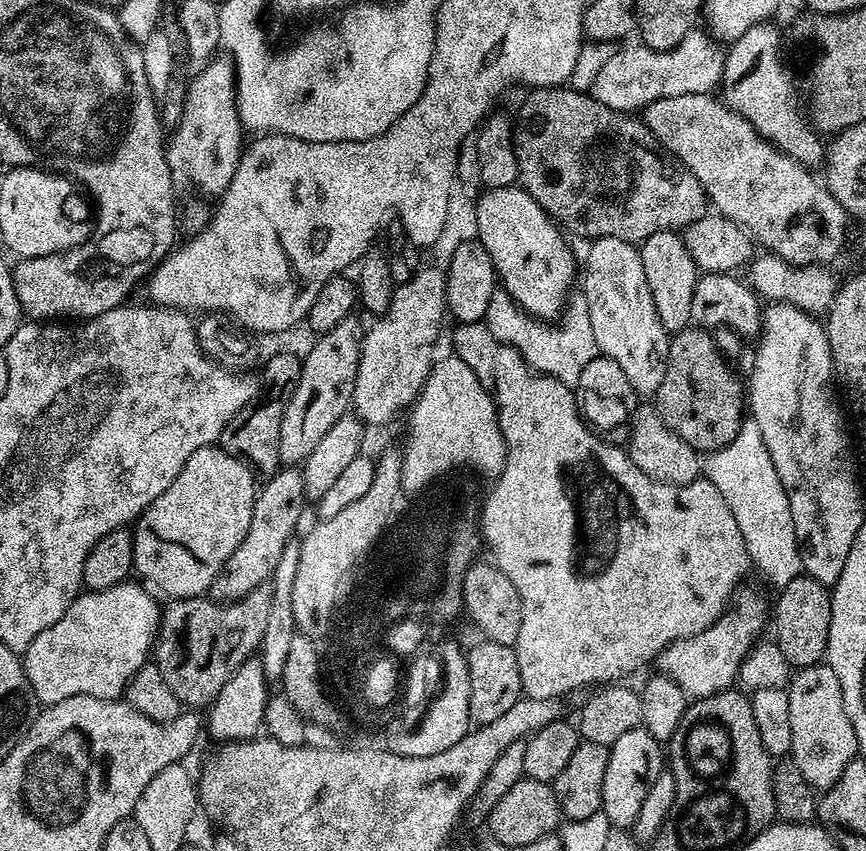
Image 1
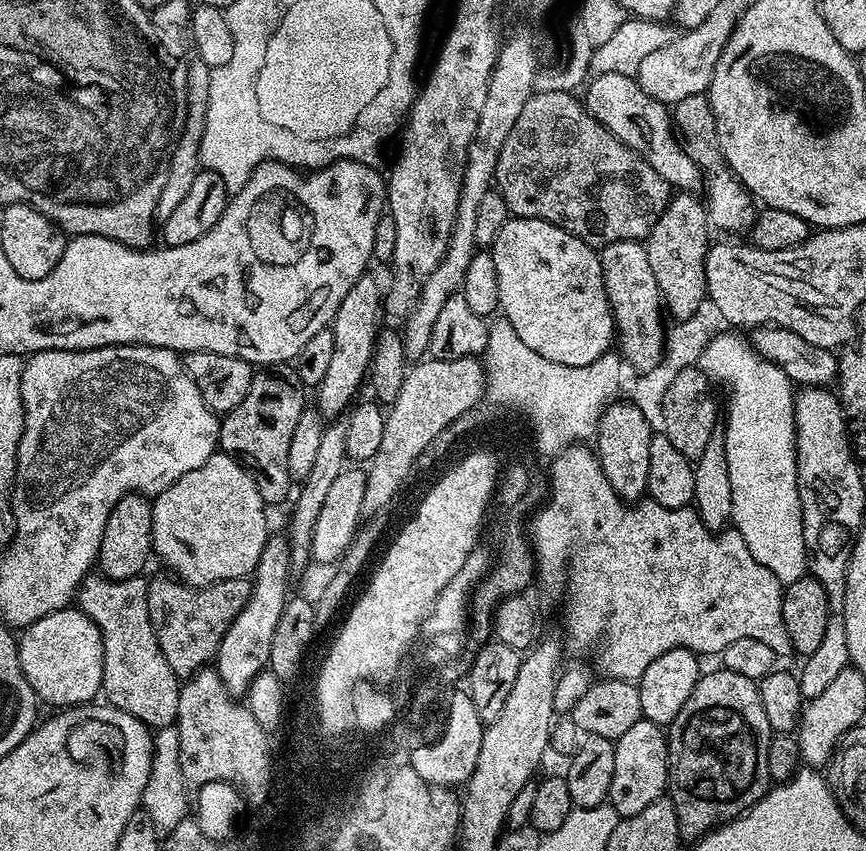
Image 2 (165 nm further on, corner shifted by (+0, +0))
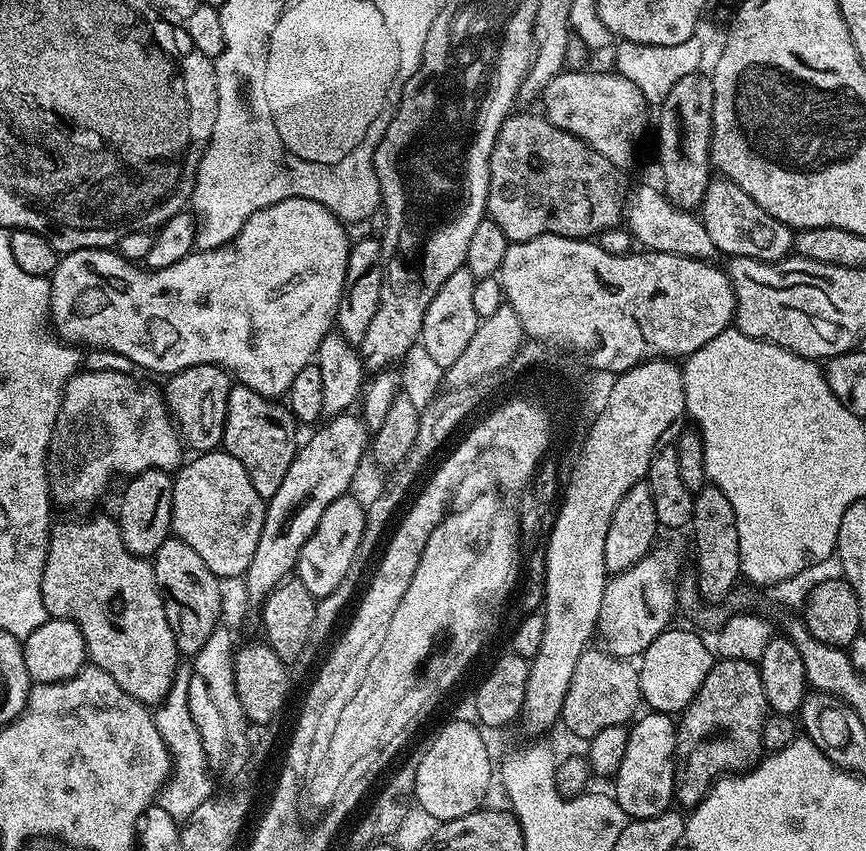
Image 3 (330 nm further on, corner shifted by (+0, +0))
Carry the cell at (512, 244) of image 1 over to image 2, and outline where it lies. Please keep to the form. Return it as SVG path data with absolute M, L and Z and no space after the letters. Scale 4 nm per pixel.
M512 216L502 230L498 230L490 251L494 258L494 270L498 270L499 311L526 346L542 357L565 366L587 366L609 352L617 330L604 289L602 260L593 245L545 220Z

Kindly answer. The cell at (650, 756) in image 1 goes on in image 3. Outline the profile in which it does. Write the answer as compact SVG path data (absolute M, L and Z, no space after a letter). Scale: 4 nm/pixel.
M648 710L645 713L644 717L641 715L628 728L626 755L614 777L616 801L622 806L625 817L633 820L650 818L669 811L673 807L676 794L677 721L666 712Z

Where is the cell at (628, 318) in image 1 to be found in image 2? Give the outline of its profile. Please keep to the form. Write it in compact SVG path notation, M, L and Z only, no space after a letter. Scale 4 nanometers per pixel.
M619 240L605 245L602 250L602 266L604 289L617 330L618 352L622 360L637 373L648 372L663 360L666 328L662 326L662 301L650 267L647 247L636 240Z

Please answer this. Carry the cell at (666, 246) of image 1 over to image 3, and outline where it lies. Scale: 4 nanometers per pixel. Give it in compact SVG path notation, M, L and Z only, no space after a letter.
M699 70L687 74L675 83L664 101L658 104L660 110L660 129L656 136L660 139L660 172L664 175L662 191L675 208L696 210L701 207L707 186L714 179L712 158L712 111L714 110L714 86L711 75Z

